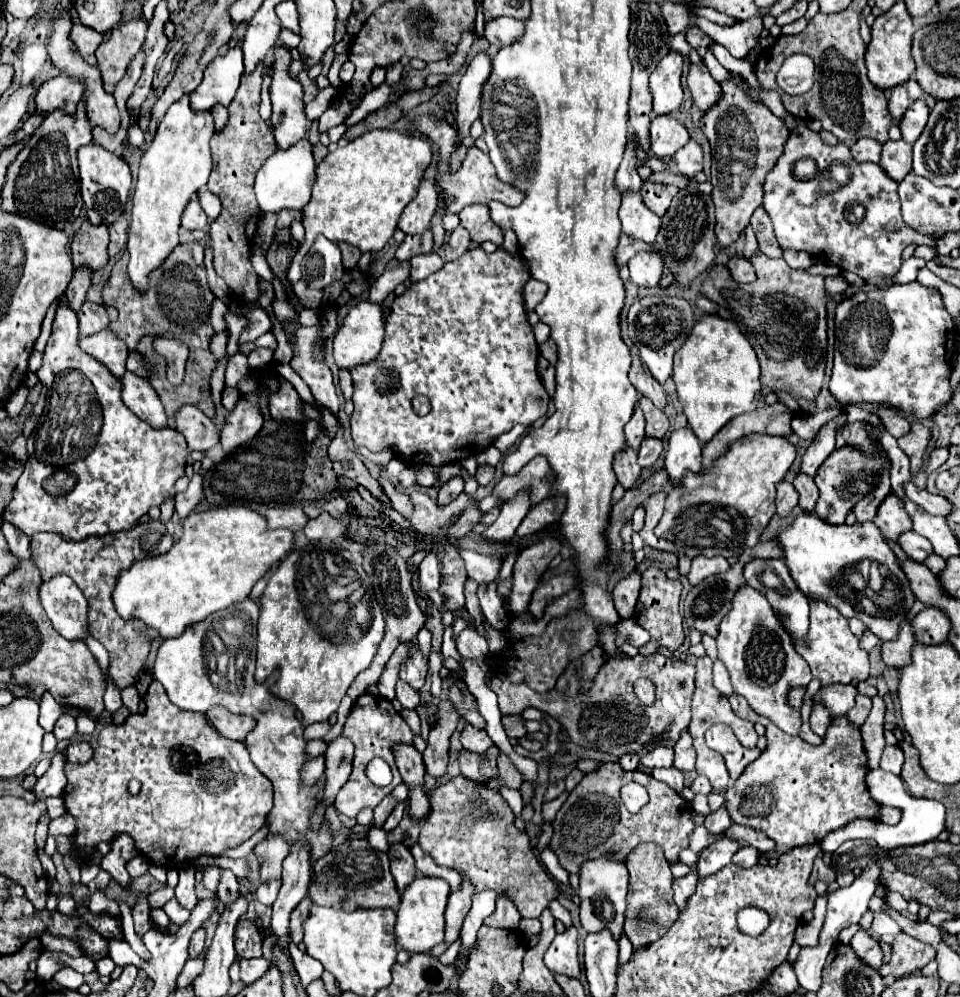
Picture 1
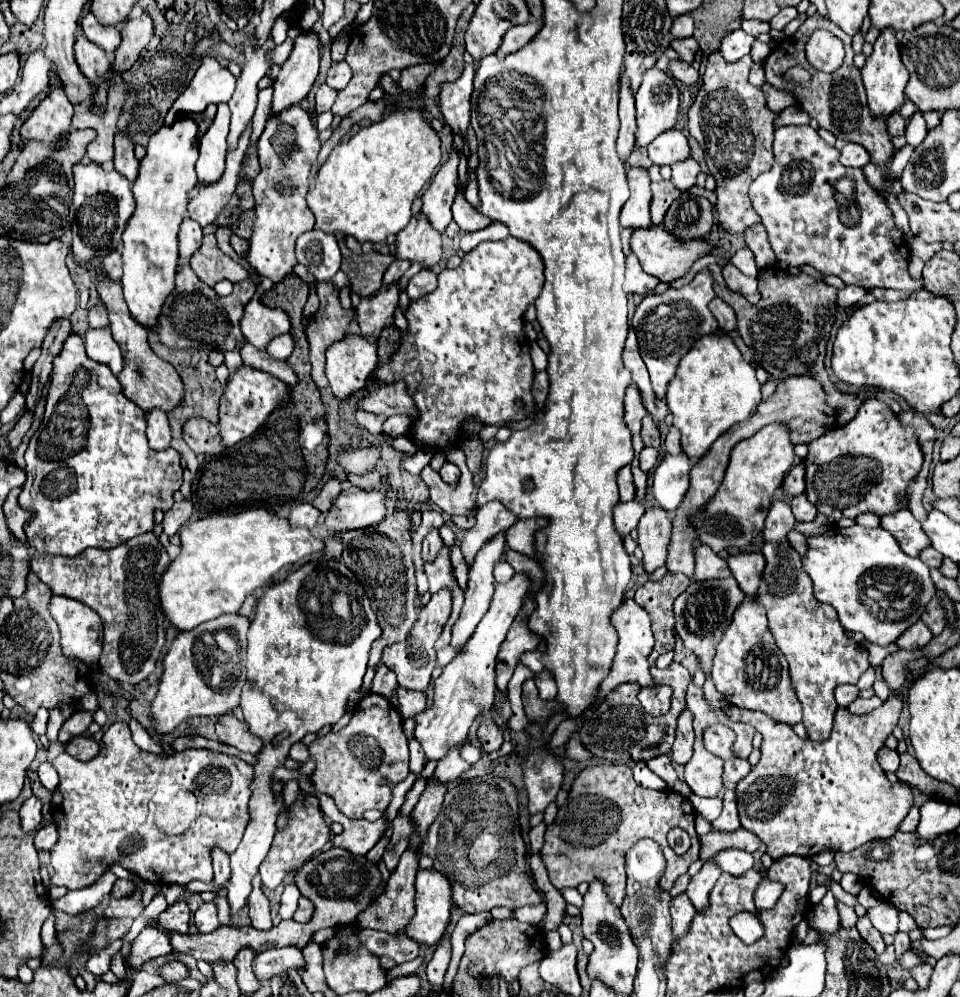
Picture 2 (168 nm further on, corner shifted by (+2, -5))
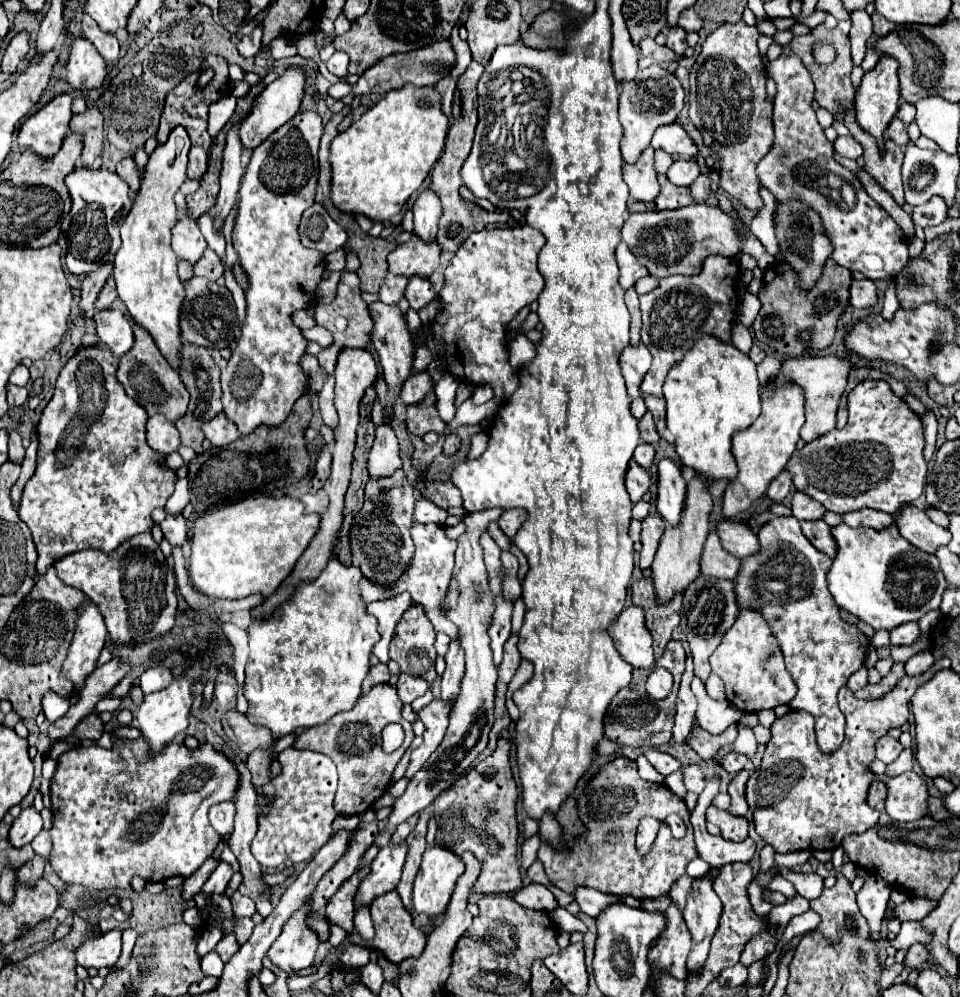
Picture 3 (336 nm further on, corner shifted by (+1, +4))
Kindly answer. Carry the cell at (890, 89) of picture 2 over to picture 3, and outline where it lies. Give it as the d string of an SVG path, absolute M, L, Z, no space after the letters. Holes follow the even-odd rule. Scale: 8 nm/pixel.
M881 57L877 67L869 73L865 73L861 85L855 91L855 121L859 123L859 127L863 131L867 131L869 135L875 137L879 149L883 151L883 143L885 143L885 129L889 127L891 119L895 117L897 109L899 109L899 79L897 79L897 69L899 63L891 57Z

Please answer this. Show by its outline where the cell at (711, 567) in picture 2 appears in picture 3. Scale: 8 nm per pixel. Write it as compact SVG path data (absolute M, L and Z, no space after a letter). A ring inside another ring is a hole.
M711 531L707 537L707 543L705 543L703 559L701 559L701 573L717 577L717 579L731 579L733 581L737 577L739 563L741 563L739 559L731 557L727 551L723 551L717 533Z

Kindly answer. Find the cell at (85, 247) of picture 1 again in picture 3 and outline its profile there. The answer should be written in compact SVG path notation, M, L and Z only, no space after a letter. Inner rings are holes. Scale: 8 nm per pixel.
M137 327L133 329L135 333L135 345L129 353L125 353L119 359L119 369L117 369L117 381L123 385L125 393L135 399L137 403L141 403L147 411L147 415L155 415L155 413L163 413L169 421L175 421L179 417L183 417L183 413L187 411L187 403L189 403L189 393L183 387L179 373L167 363L167 359L159 353L159 349L155 347L155 341L151 339L151 335Z

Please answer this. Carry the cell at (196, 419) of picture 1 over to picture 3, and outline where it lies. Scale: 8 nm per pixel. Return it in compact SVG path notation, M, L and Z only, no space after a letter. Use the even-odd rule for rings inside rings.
M223 413L207 421L203 425L203 433L205 433L205 439L209 439L213 447L221 447L221 449L241 437L235 423L231 423L231 419L227 419L227 415Z

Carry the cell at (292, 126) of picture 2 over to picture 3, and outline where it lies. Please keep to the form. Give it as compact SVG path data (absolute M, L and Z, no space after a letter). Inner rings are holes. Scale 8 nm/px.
M299 111L291 121L279 127L271 139L265 139L251 155L249 167L241 179L239 189L239 211L233 227L233 247L239 255L241 267L247 275L247 317L241 325L239 343L227 361L227 367L221 369L223 385L223 411L229 419L235 421L241 435L249 435L255 427L281 425L293 409L293 403L307 391L307 375L301 369L301 359L307 349L307 339L303 331L291 321L293 311L309 309L317 305L317 285L325 271L325 257L317 251L311 251L299 241L299 221L307 207L313 205L315 187L319 179L319 139L323 133L321 117L315 111Z

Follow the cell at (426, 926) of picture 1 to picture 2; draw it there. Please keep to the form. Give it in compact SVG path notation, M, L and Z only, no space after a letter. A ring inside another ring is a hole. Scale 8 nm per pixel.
M418 870L416 874L416 916L404 928L404 934L420 946L434 946L450 922L452 890L442 872Z

